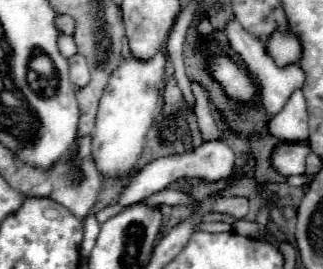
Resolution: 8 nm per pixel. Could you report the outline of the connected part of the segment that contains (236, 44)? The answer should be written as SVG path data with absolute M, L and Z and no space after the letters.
M231 19L231 21L227 23L225 33L227 33L227 39L229 39L231 49L237 51L237 53L243 57L243 61L245 61L247 67L249 67L249 71L251 71L253 77L257 79L257 83L259 83L259 87L261 87L261 105L267 109L267 115L269 115L269 117L277 115L277 113L283 109L283 105L287 103L287 99L291 97L291 93L293 93L295 89L301 89L301 87L303 87L305 75L303 75L301 67L299 67L299 65L289 65L289 67L285 67L285 69L277 67L277 65L273 63L273 59L265 53L263 43L261 43L259 39L255 39L255 35L247 35L247 31L243 31L243 27L239 27L239 21L237 21L237 19Z

